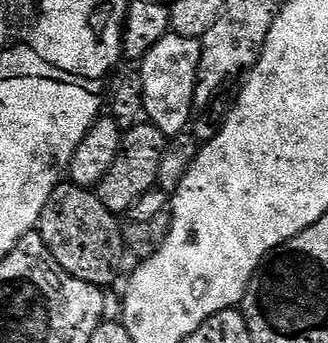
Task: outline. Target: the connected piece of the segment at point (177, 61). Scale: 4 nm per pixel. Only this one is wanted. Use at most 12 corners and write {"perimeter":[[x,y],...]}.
{"perimeter":[[174,31],[139,61],[143,115],[166,138],[193,123],[201,41]]}

